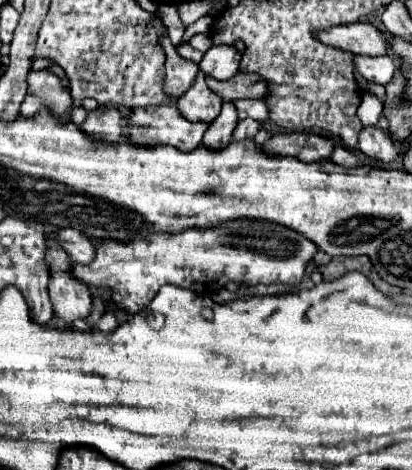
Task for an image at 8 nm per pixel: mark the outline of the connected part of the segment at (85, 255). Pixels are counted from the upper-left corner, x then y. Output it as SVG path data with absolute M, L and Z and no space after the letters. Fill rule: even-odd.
M63 228L57 232L57 244L65 248L65 252L77 262L77 264L89 264L95 256L95 246L89 236L85 236L81 230Z

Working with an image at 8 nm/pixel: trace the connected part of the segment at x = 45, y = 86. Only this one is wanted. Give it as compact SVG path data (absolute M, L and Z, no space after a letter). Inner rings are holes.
M49 70L29 72L29 90L21 104L21 116L35 116L41 108L49 108L57 118L73 106L69 90L61 88L59 78Z

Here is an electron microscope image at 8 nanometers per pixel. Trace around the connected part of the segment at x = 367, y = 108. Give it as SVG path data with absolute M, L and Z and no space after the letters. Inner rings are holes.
M363 92L363 102L359 106L359 120L365 126L375 126L379 122L379 116L383 112L383 104L379 102L379 98L375 98L369 92Z

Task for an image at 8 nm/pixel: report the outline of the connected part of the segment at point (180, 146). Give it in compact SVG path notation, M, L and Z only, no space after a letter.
M163 104L153 108L133 108L127 118L127 126L123 128L123 134L127 142L133 142L133 146L153 148L157 144L165 144L181 152L191 152L193 148L197 148L197 144L201 144L205 130L207 126L203 122L189 122L181 116L181 112L173 104Z

